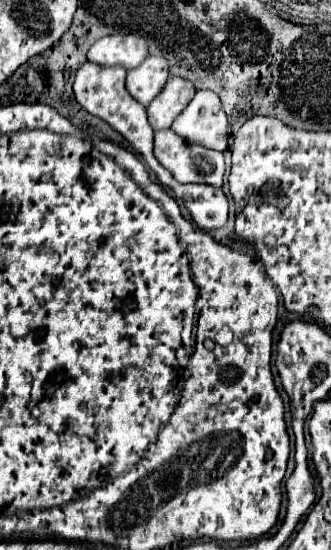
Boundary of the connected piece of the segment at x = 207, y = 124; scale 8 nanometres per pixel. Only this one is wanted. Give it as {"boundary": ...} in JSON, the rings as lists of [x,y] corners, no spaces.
{"boundary":[[[198,90],[192,102],[174,120],[172,130],[192,144],[224,152],[228,148],[228,120],[218,94]]]}

